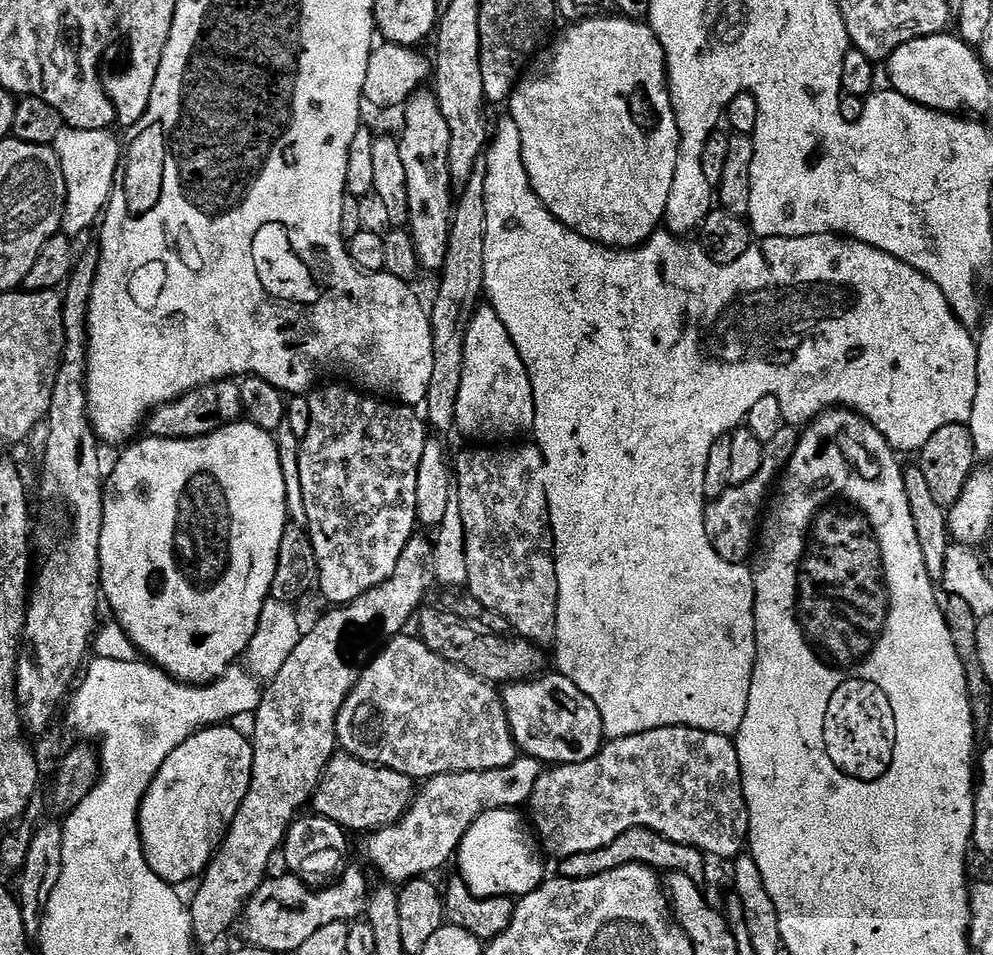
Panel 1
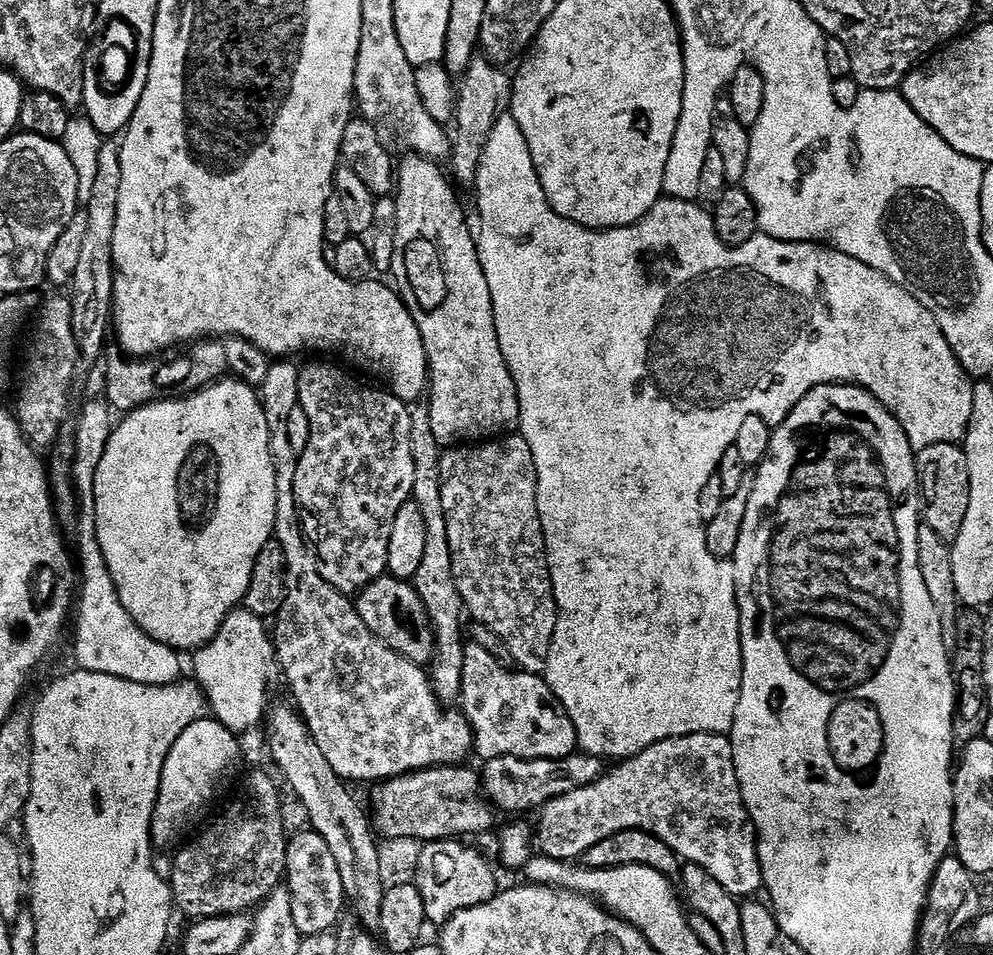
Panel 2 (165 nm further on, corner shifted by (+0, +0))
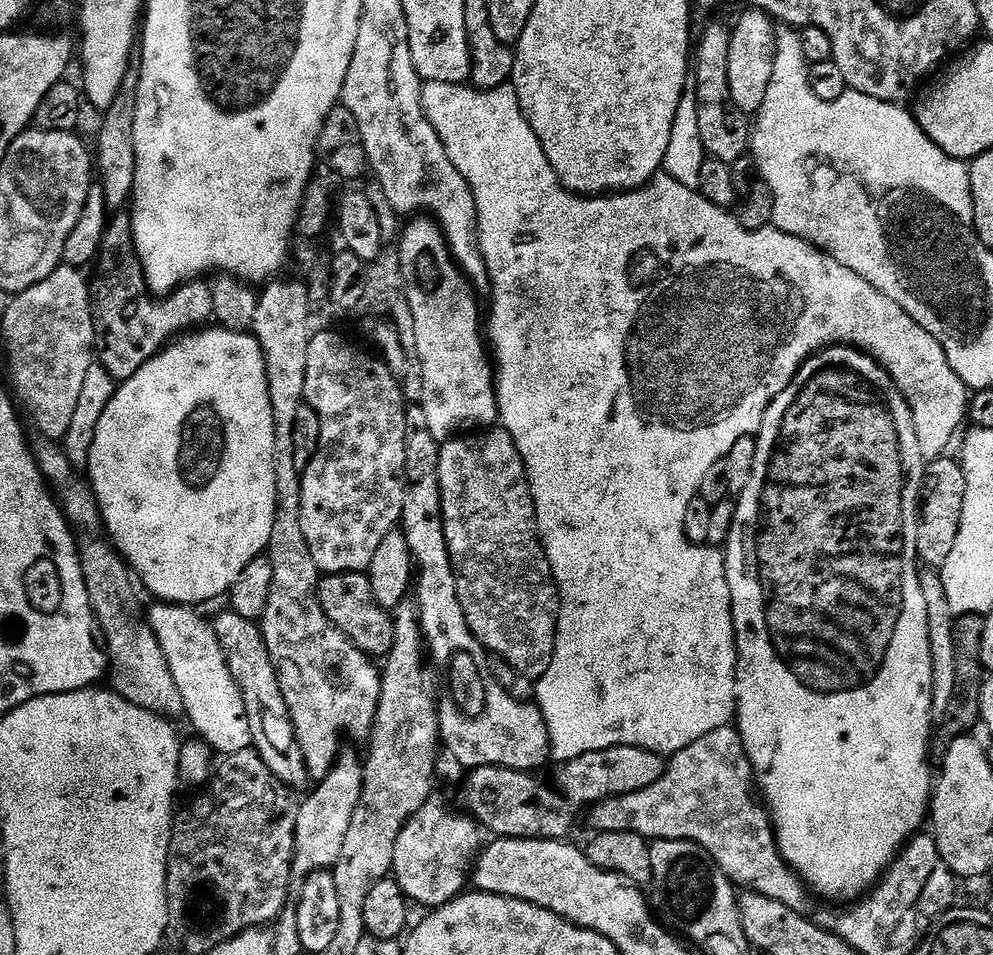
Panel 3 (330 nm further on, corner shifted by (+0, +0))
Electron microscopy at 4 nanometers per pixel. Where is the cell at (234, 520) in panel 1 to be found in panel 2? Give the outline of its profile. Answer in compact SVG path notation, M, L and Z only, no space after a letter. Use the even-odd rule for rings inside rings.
M225 378L179 400L142 406L121 420L112 429L94 478L98 542L118 596L134 622L150 638L191 653L211 642L225 618L241 607L254 562L278 527L276 471L264 405L257 389Z

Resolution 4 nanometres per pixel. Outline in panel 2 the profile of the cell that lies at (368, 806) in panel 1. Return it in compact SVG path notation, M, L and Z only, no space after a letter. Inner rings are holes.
M441 766L438 768L426 768L419 772L409 772L406 776L394 776L391 780L385 780L375 785L376 793L372 796L372 808L370 807L370 820L374 825L375 831L379 833L383 839L396 838L416 838L423 842L431 842L433 840L451 840L453 838L472 838L468 836L476 836L479 832L488 832L492 828L492 812L494 808L486 799L482 791L482 780L472 768L464 768L468 766Z

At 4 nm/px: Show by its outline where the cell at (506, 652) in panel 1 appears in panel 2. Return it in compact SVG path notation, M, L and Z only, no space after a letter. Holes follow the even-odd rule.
M387 574L379 576L377 580L360 589L354 603L362 622L379 640L386 642L390 650L421 666L431 665L432 655L436 653L434 630L422 598L409 581Z

